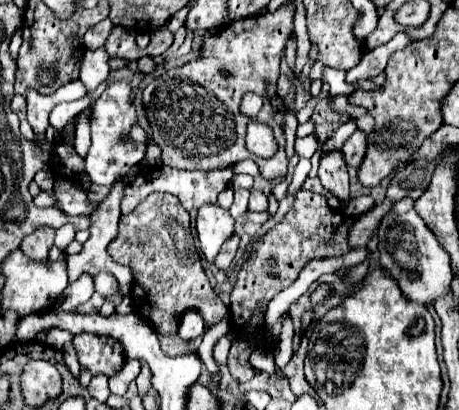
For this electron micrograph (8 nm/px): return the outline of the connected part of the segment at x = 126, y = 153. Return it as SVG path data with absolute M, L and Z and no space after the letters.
M116 81L98 97L98 101L92 105L92 145L86 155L86 171L96 185L112 185L116 177L120 177L120 171L128 171L132 165L138 163L136 155L144 155L146 145L134 143L132 139L122 141L122 137L128 137L130 127L136 123L136 111L130 103L130 83L128 81Z

